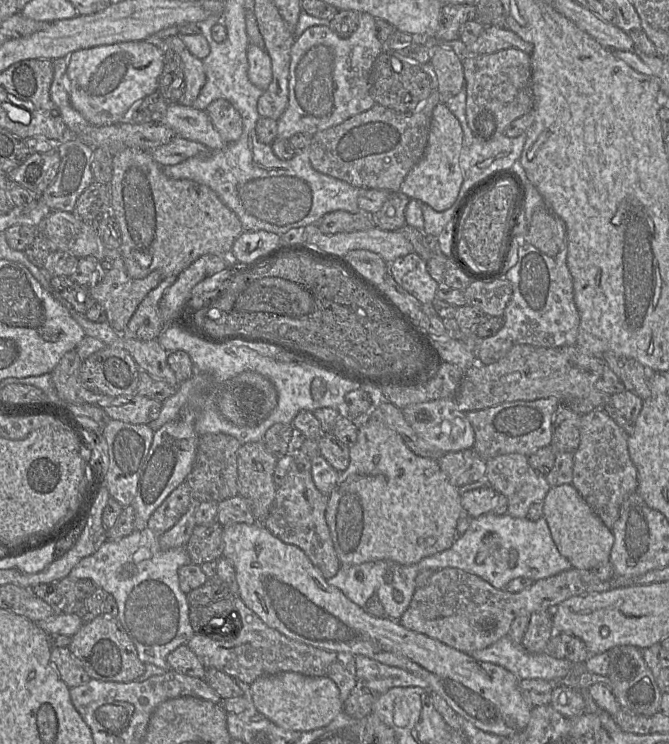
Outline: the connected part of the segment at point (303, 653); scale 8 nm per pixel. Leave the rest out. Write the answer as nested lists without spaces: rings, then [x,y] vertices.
[[[233,596],[233,604],[241,621],[241,627],[234,636],[214,640],[205,634],[195,634],[186,644],[206,669],[215,668],[249,685],[261,676],[282,672],[296,672],[306,676],[328,677],[339,688],[341,701],[343,703],[346,701],[358,682],[354,655],[327,651],[289,639],[277,630],[268,627],[238,596]]]

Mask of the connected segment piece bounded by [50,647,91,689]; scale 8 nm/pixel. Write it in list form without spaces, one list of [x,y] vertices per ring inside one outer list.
[[[68,647],[51,648],[50,661],[60,679],[71,689],[88,683],[91,677]]]

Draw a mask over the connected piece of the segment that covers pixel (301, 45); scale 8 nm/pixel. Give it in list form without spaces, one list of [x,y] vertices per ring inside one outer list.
[[[360,13],[357,28],[346,38],[339,37],[326,25],[307,28],[295,39],[290,51],[288,105],[278,119],[277,138],[290,139],[296,133],[313,135],[374,106],[375,101],[368,90],[368,79],[374,60],[383,50],[384,44],[376,34],[375,18],[368,13]]]

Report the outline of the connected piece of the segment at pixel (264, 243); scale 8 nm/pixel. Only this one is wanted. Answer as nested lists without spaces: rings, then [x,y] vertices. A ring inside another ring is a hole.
[[[265,230],[243,231],[233,244],[231,260],[252,266],[280,244],[280,236]]]

